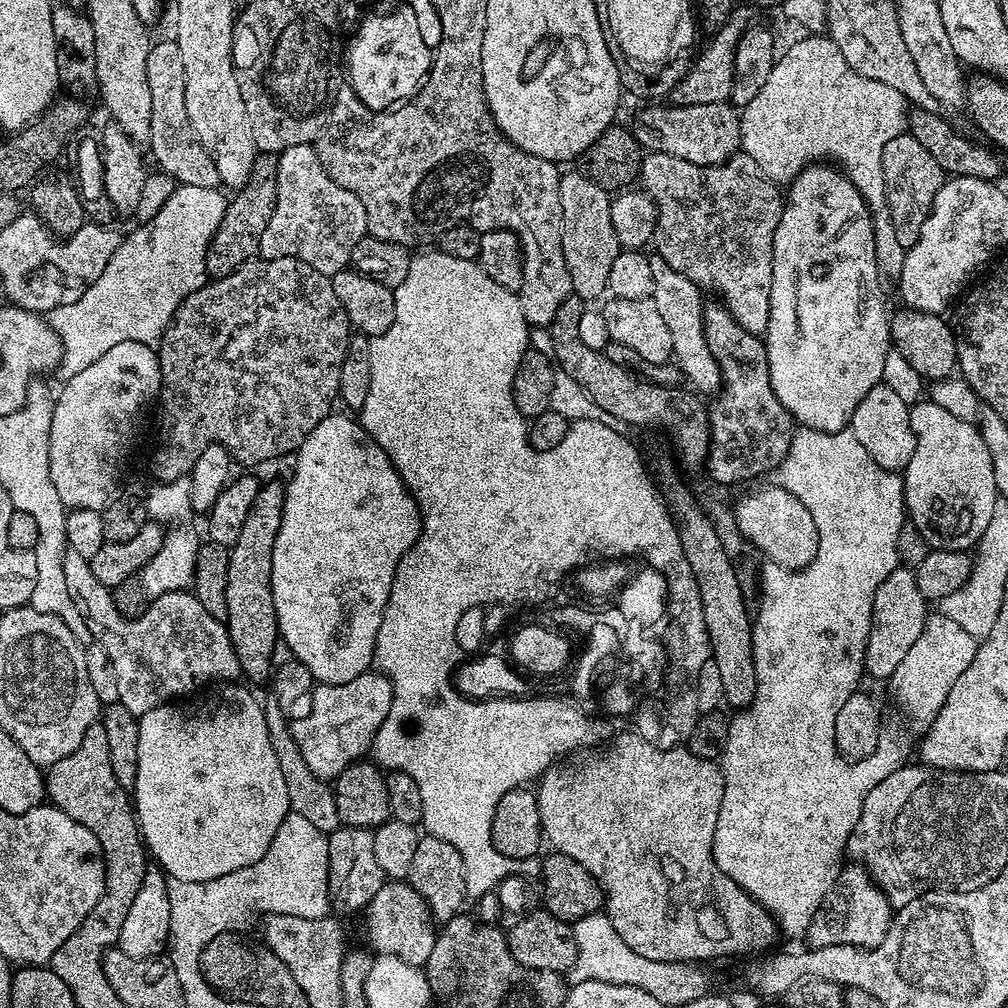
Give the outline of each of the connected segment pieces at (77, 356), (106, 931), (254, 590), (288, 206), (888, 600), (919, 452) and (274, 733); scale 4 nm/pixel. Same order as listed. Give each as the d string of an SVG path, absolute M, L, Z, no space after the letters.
M180 184L173 187L170 198L154 214L154 218L143 221L129 236L125 235L120 245L114 250L106 270L90 285L76 302L60 304L47 313L46 319L60 339L60 363L54 369L61 381L74 378L81 370L86 370L90 362L98 362L110 346L118 346L118 342L142 342L155 345L163 336L168 324L176 313L177 306L191 292L197 292L206 283L206 254L212 241L212 235L224 217L226 196L219 187L190 186Z
M103 723L91 724L86 734L82 734L82 742L78 750L74 750L74 754L66 754L66 758L50 765L46 772L46 796L51 807L62 810L62 814L86 826L86 830L90 830L90 834L94 834L94 838L98 838L100 843L104 855L104 893L102 898L98 898L94 910L90 910L85 921L88 924L90 960L101 960L105 950L119 945L122 922L126 922L126 914L134 902L134 894L138 894L138 889L142 886L142 878L150 867L150 856L140 835L140 825L136 823L133 801L125 788L118 786L118 778L114 778L114 770L110 770L110 746L106 742Z
M276 480L261 483L258 498L254 498L254 506L250 506L250 514L246 514L246 523L228 553L226 623L234 654L238 654L241 673L252 680L267 681L274 671L272 655L278 629L272 597L272 555L278 526L282 526L284 490L285 485Z
M312 144L290 146L279 153L278 178L276 179L275 210L266 224L265 233L259 243L261 259L273 260L292 257L313 266L323 276L332 277L343 271L350 263L354 247L367 235L368 219L362 202L350 190L340 187L328 174Z
M903 566L896 567L878 586L872 603L872 625L864 651L864 671L876 680L887 681L902 666L910 646L918 642L924 623L930 615L929 601L918 590L915 571Z
M927 398L913 403L908 413L916 439L914 458L910 458L902 472L904 502L910 522L920 531L922 538L926 538L929 549L941 552L968 552L975 549L990 522L990 514L994 514L998 499L994 462L990 462L990 450L986 450L986 442L982 442L980 429L976 424L962 422L962 418L954 418L954 414L942 410L942 406Z
M267 693L262 703L271 745L274 746L275 753L278 755L282 778L285 779L289 809L303 816L304 819L323 833L331 834L335 832L336 829L341 827L335 791L327 781L317 778L306 765L306 762L303 761L302 752L298 749L298 744L294 742L290 722L287 716L282 714L282 708L278 705L277 698L272 693Z

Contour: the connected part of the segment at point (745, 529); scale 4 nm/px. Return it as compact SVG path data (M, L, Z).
M775 486L760 488L737 502L734 528L753 544L761 557L768 556L764 558L771 563L790 569L806 567L819 548L818 531L809 511L794 494Z

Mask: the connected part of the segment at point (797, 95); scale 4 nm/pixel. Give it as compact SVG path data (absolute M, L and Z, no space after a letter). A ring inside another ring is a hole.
M808 34L805 40L796 40L788 49L779 53L774 70L770 70L770 78L766 78L766 86L762 86L762 90L758 90L758 95L754 97L754 102L750 102L740 112L740 148L743 155L750 157L758 166L758 170L768 180L777 186L787 185L797 174L804 168L809 167L813 162L835 162L839 171L843 172L857 190L862 194L862 198L866 202L866 206L872 215L872 225L874 226L874 246L876 247L876 265L880 271L881 277L885 281L899 281L902 274L902 262L904 261L905 249L898 243L898 238L894 235L894 224L890 222L890 212L888 203L886 202L886 182L882 174L882 150L886 146L886 142L890 142L890 138L901 135L906 128L906 107L904 108L905 93L901 89L893 86L891 83L884 84L883 79L871 80L865 76L859 76L846 62L846 58L842 58L842 50L838 50L838 46L826 34Z

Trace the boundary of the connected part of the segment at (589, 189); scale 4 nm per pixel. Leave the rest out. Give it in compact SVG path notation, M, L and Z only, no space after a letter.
M572 170L560 177L558 199L562 202L562 254L566 254L573 293L585 302L599 301L608 286L610 266L614 266L614 258L622 251L610 223L612 196L609 189Z

